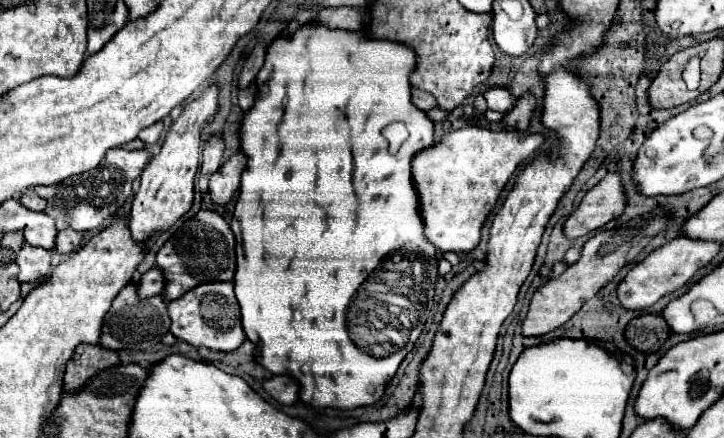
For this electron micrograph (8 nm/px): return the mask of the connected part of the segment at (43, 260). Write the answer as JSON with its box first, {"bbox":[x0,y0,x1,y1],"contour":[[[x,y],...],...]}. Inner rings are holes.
{"bbox":[16,244,52,282],"contour":[[[24,244],[20,252],[16,254],[16,264],[20,266],[18,280],[20,282],[42,282],[52,272],[50,258],[52,258],[50,250]]]}

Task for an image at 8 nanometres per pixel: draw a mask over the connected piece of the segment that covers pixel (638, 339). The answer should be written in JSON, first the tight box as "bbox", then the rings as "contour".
{"bbox":[626,314,670,354],"contour":[[[660,314],[638,316],[626,326],[628,344],[644,354],[658,352],[668,336],[670,336],[670,328]]]}

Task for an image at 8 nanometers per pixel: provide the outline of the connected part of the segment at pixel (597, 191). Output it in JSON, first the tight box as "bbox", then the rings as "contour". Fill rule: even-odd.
{"bbox":[564,172,626,238],"contour":[[[616,172],[606,174],[592,190],[586,192],[580,206],[564,222],[564,236],[580,238],[614,218],[620,218],[626,208],[622,182]]]}

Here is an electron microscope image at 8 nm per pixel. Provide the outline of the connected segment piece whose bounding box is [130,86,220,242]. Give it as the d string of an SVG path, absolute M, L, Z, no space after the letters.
M208 86L184 104L182 114L172 122L160 152L152 156L152 160L144 168L140 188L134 196L130 210L130 230L134 240L142 242L162 230L168 230L182 214L190 210L194 198L194 176L200 164L200 132L206 124L212 122L218 110L218 92L218 86Z

